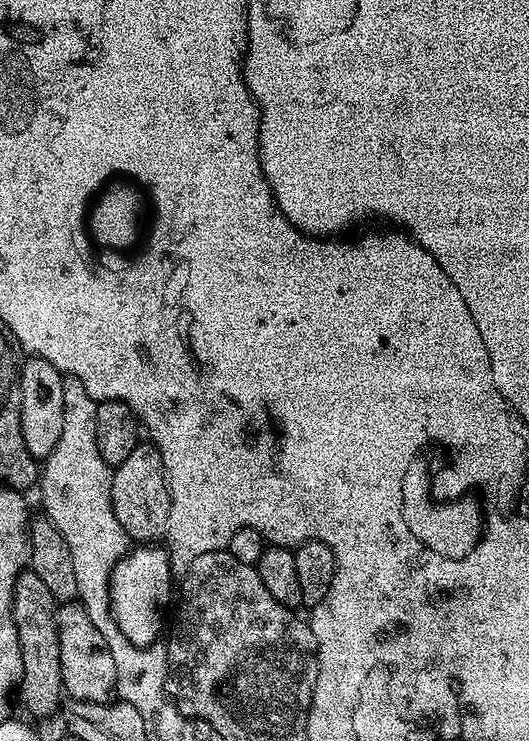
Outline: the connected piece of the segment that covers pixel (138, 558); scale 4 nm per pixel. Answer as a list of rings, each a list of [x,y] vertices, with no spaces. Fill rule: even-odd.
[[[136,546],[125,552],[110,574],[110,606],[118,630],[134,642],[134,646],[148,648],[159,641],[164,628],[164,607],[174,600],[174,577],[168,549],[164,546]]]

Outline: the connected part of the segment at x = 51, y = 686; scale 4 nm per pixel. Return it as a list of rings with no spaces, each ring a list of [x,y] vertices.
[[[30,570],[20,573],[12,591],[12,617],[18,630],[18,642],[22,650],[22,674],[18,685],[18,700],[32,716],[52,716],[61,711],[62,662],[58,650],[58,622],[56,609],[58,602],[50,589],[42,583],[42,578]]]

